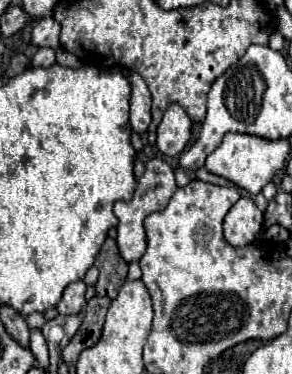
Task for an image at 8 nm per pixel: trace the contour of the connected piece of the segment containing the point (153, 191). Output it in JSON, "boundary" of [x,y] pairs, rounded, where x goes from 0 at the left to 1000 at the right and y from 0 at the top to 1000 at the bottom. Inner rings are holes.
{"boundary":[[[517,425],[497,441],[497,463],[476,479],[476,495],[462,505],[462,521],[442,537],[401,537],[394,543],[394,575],[408,586],[401,602],[401,660],[414,687],[435,703],[476,698],[503,666],[503,644],[497,644],[497,612],[490,612],[490,586],[531,564],[558,564],[586,532],[586,521],[599,516],[606,489],[599,489],[599,463],[586,452],[579,436],[551,430],[551,425]]]}

